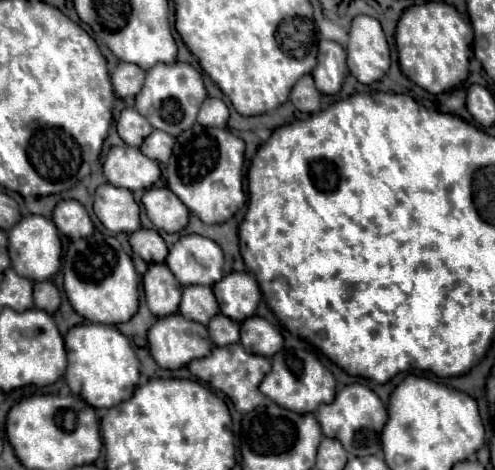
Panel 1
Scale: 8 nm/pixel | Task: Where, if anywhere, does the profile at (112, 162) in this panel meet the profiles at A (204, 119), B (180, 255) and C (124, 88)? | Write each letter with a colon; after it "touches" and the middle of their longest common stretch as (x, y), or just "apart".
A: apart
B: apart
C: apart

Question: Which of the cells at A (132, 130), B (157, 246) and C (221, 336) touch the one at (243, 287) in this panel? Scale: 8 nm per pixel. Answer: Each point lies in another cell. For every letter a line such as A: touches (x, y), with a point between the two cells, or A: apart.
A: apart
B: apart
C: touches (229, 317)

